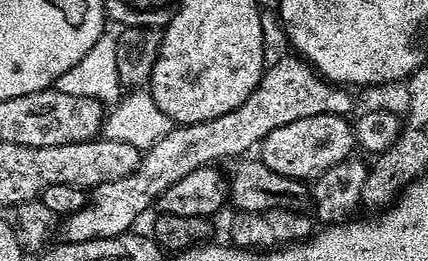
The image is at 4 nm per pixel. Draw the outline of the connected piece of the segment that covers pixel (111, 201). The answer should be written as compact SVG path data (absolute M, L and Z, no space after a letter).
M296 55L285 56L266 67L255 90L238 108L198 124L170 127L169 133L159 138L155 146L144 149L141 163L130 176L92 189L85 205L60 221L60 239L70 244L95 238L111 238L128 232L149 207L154 207L157 197L179 182L179 178L187 178L187 174L195 170L214 165L217 162L215 160L225 162L230 158L244 157L248 153L245 151L248 148L256 149L267 138L267 134L271 134L271 130L299 122L299 118L311 118L319 114L345 116L353 108L352 94L344 87L321 79L311 65Z

